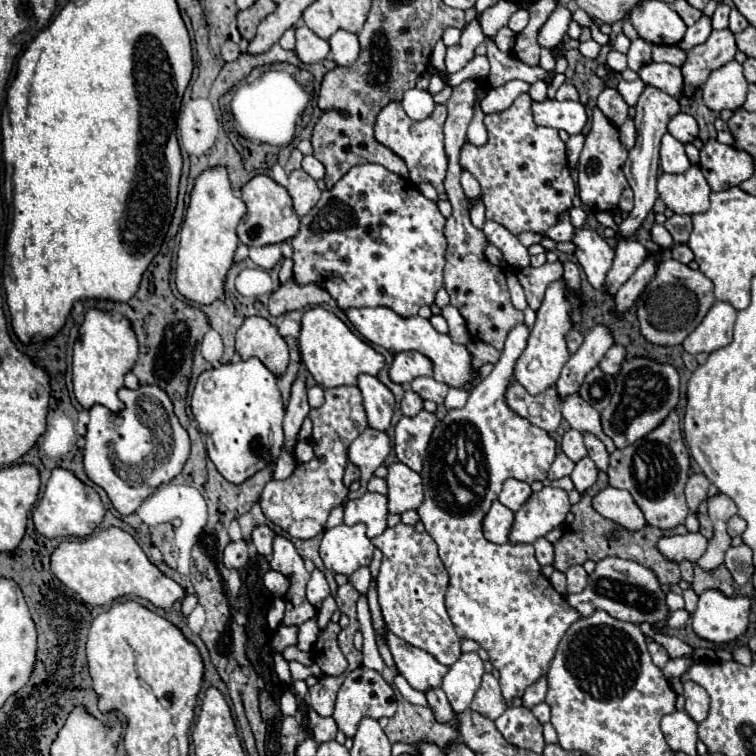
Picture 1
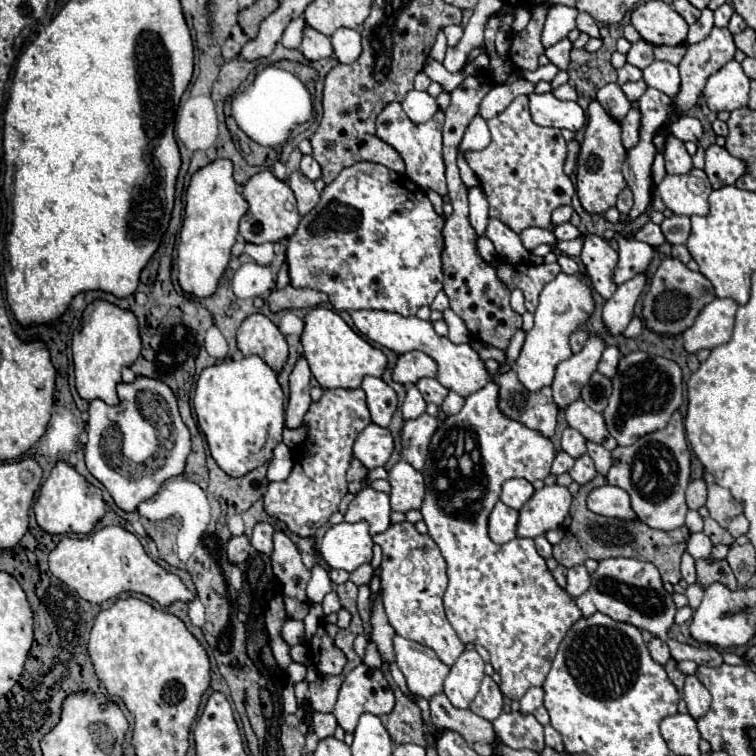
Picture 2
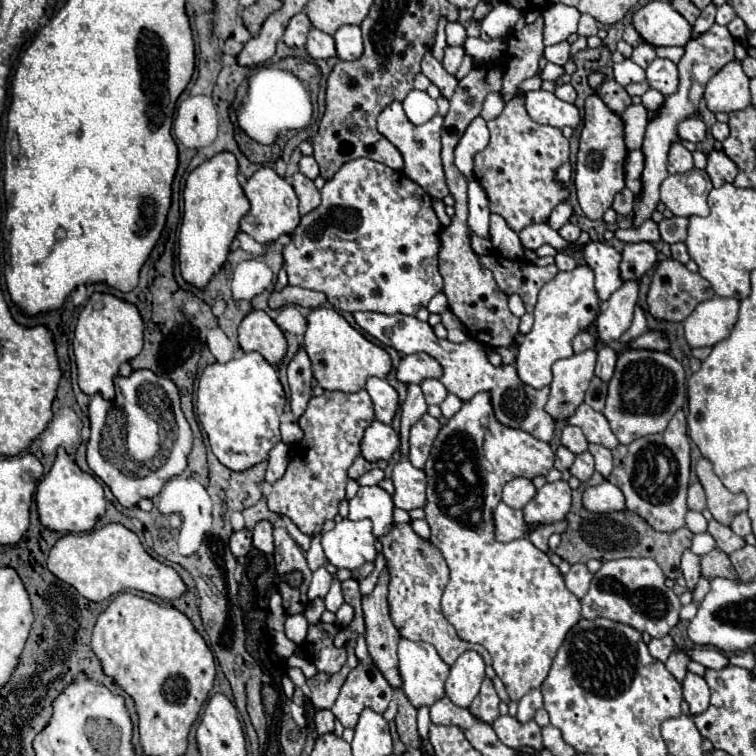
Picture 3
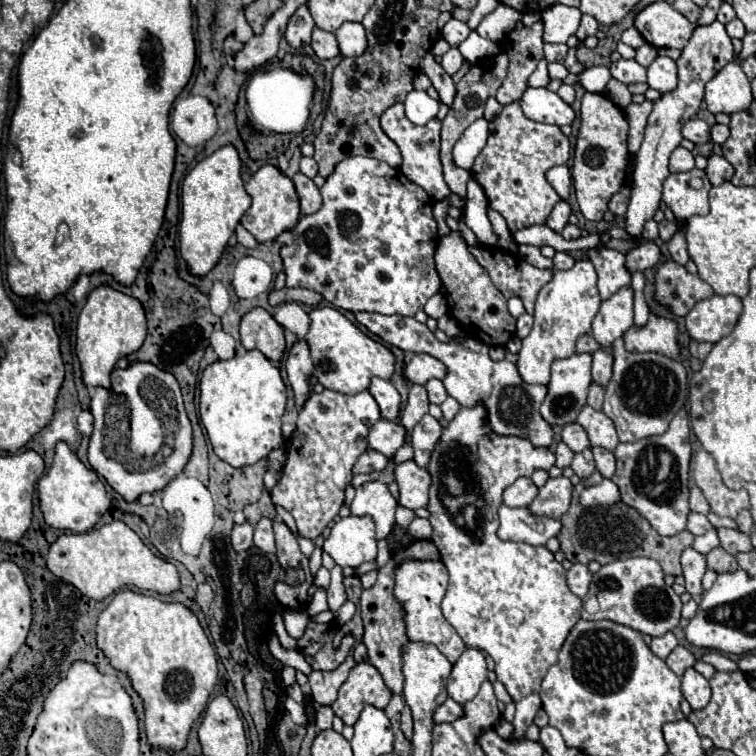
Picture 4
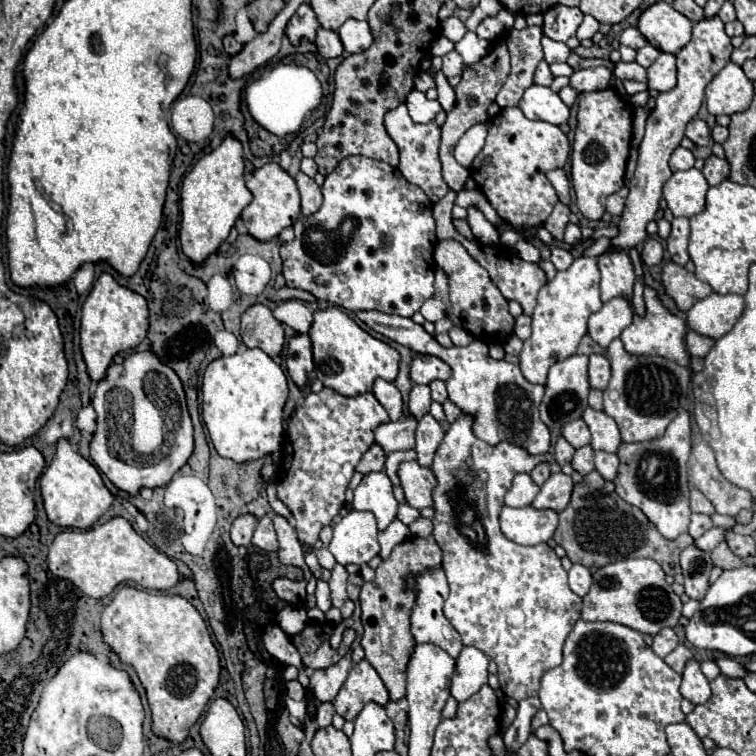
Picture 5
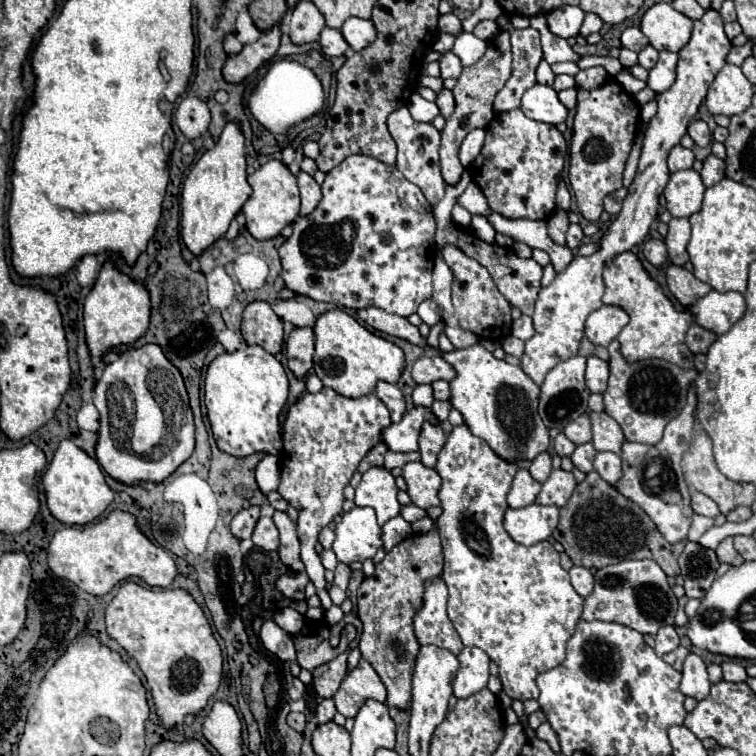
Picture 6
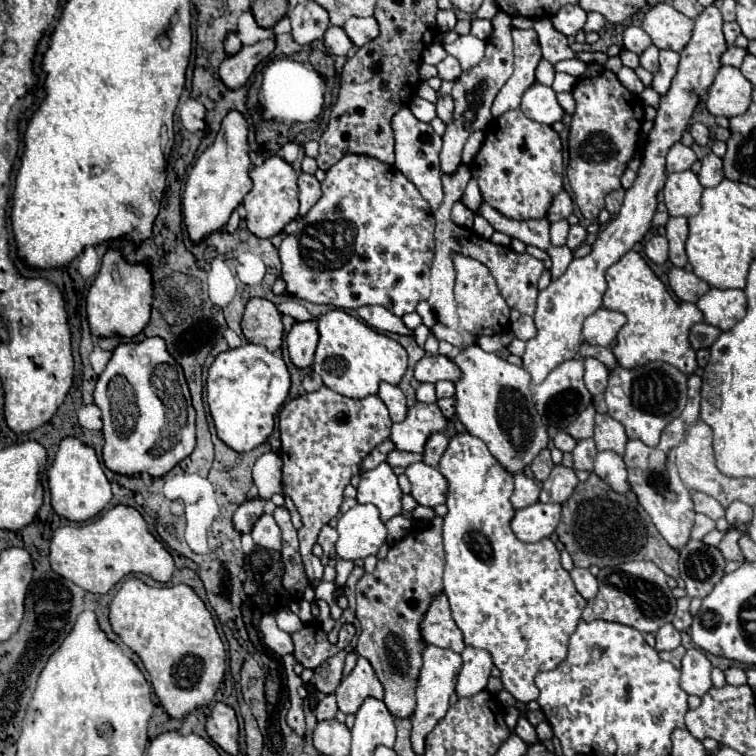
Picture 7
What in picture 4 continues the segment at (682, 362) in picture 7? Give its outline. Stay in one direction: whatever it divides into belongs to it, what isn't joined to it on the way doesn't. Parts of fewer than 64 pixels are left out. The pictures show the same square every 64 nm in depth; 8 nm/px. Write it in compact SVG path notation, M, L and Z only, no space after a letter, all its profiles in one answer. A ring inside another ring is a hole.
M590 248L588 256L598 272L600 298L608 300L620 288L630 286L630 270L626 268L626 256L610 248ZM650 314L646 326L632 326L622 338L628 352L658 352L662 356L670 356L672 360L682 360L678 334L678 324L672 318Z

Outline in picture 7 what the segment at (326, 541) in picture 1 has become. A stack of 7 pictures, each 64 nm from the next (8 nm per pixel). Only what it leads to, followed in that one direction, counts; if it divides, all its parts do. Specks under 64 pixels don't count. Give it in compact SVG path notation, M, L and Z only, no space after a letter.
M358 504L338 518L338 534L340 534L336 542L338 556L342 556L344 560L360 560L360 558L368 558L370 554L376 554L378 548L386 542L388 532L374 504Z

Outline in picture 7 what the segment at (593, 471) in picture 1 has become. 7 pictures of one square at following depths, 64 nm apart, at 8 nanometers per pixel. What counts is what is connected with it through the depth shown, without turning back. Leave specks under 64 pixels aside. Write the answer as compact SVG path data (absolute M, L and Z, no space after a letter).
M592 438L578 440L578 444L576 444L574 452L572 452L572 456L574 456L574 468L576 470L592 470L596 454L598 454L598 450L596 450Z

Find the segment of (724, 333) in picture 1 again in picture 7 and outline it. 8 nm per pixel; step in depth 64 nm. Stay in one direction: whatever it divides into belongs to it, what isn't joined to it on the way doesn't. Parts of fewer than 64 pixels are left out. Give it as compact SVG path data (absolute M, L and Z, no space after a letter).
M710 288L696 306L702 310L704 322L720 330L730 330L746 314L746 294L740 288Z

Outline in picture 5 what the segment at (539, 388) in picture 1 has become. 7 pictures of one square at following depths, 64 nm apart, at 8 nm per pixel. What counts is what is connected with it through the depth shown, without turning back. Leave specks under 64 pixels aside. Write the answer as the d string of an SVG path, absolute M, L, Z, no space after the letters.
M580 256L564 272L542 286L538 294L538 304L532 314L532 336L524 342L520 354L520 370L532 384L546 384L548 370L554 362L570 358L576 354L578 342L586 334L588 316L602 308L600 300L600 270L598 258Z

